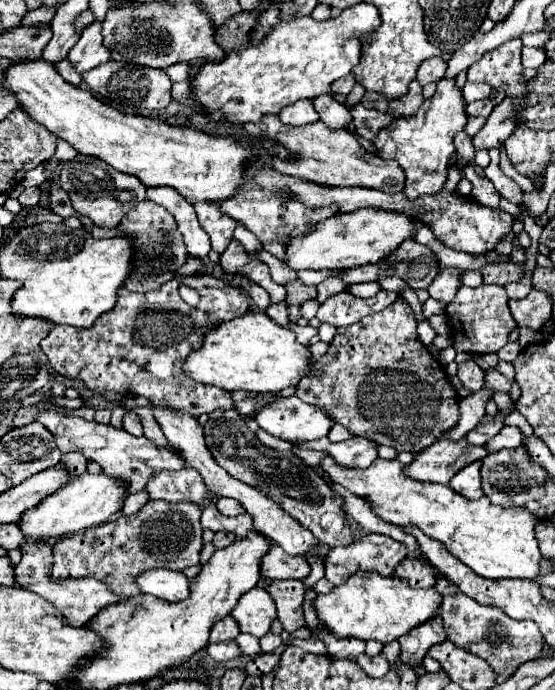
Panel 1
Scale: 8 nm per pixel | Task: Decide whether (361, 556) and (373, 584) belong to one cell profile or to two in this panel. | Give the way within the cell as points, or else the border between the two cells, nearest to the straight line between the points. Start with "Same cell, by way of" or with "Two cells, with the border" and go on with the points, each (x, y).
Two cells, with the border (333, 586), (343, 585), (346, 583), (347, 578), (362, 571), (376, 572), (383, 576), (393, 576), (395, 574)

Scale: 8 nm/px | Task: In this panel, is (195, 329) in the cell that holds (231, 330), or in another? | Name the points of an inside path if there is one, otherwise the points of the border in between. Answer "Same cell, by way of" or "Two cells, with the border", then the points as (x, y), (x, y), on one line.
Two cells, with the border (189, 356), (195, 350), (198, 350), (199, 346), (202, 346), (203, 338), (206, 337), (209, 330), (220, 325), (220, 323), (241, 317), (250, 310)

